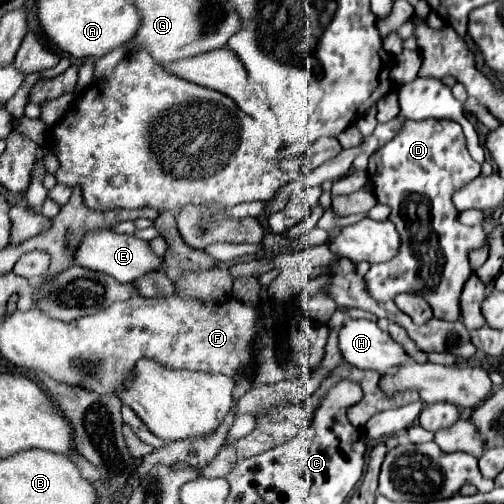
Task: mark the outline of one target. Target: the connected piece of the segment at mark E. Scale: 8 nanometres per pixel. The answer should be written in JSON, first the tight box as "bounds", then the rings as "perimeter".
{"bounds":[75,230,163,282],"perimeter":[[[97,230],[87,234],[75,252],[75,260],[79,266],[109,274],[119,282],[135,282],[137,278],[149,272],[163,270],[163,258],[155,256],[147,240],[139,240],[137,236],[121,236],[121,234],[115,234],[113,230]]]}

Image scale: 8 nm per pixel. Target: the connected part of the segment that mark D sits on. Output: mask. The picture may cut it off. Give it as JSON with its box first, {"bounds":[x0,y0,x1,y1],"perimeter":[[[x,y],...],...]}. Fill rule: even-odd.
{"bounds":[365,118,486,322],"perimeter":[[[429,118],[421,122],[405,120],[401,132],[397,132],[397,136],[383,148],[373,152],[373,156],[369,156],[367,172],[377,202],[387,204],[391,208],[389,220],[393,220],[401,236],[401,248],[397,256],[385,264],[373,264],[365,274],[367,292],[377,302],[393,300],[393,296],[401,292],[421,292],[429,302],[429,306],[433,308],[433,316],[449,322],[459,320],[461,288],[465,286],[465,280],[469,280],[473,272],[469,264],[469,252],[479,248],[486,239],[483,226],[465,226],[459,222],[459,210],[451,200],[453,192],[461,190],[465,184],[469,184],[481,174],[481,166],[467,152],[461,126],[449,118]]]}

